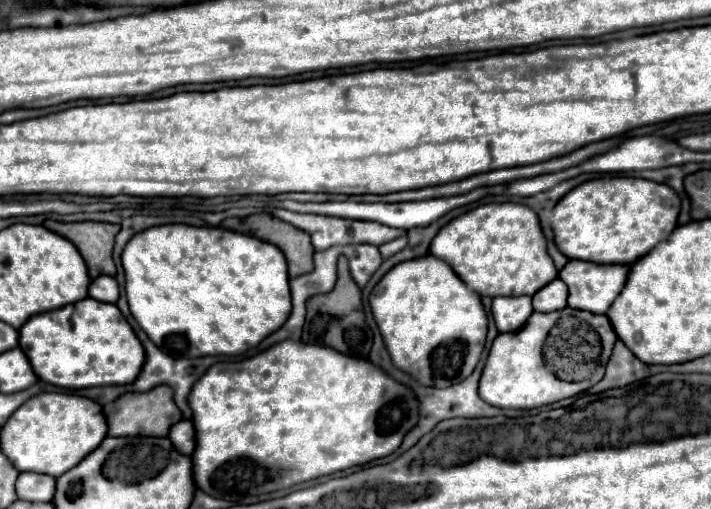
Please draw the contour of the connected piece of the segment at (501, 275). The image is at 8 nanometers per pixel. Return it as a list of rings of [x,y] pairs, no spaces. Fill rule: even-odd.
[[[488,203],[458,215],[448,225],[444,225],[430,243],[430,253],[452,267],[452,271],[468,285],[468,289],[486,297],[516,297],[534,295],[538,289],[556,279],[558,271],[546,251],[546,239],[540,229],[536,213],[520,203]]]

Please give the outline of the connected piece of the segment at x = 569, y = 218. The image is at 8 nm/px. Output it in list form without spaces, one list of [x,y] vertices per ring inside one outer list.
[[[602,177],[566,193],[552,209],[550,225],[556,247],[568,259],[630,265],[672,233],[678,213],[680,199],[668,185],[634,177]]]

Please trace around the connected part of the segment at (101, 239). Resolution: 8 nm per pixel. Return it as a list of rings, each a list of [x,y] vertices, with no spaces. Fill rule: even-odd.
[[[46,219],[44,225],[58,233],[64,235],[68,241],[76,243],[80,255],[84,257],[88,265],[88,273],[92,279],[100,275],[116,275],[116,265],[112,259],[112,249],[114,249],[114,239],[120,231],[120,225],[112,223],[94,223],[94,221],[84,221],[84,223],[58,223],[52,219]]]

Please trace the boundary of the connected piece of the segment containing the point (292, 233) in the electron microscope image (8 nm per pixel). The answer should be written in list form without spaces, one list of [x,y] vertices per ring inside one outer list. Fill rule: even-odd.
[[[252,215],[242,219],[242,223],[250,225],[252,235],[260,237],[262,241],[270,241],[282,249],[288,261],[288,275],[290,279],[310,273],[314,269],[312,265],[312,255],[314,247],[310,243],[308,233],[300,231],[298,227],[292,227],[290,223],[280,223],[270,215],[270,225],[266,215]]]

